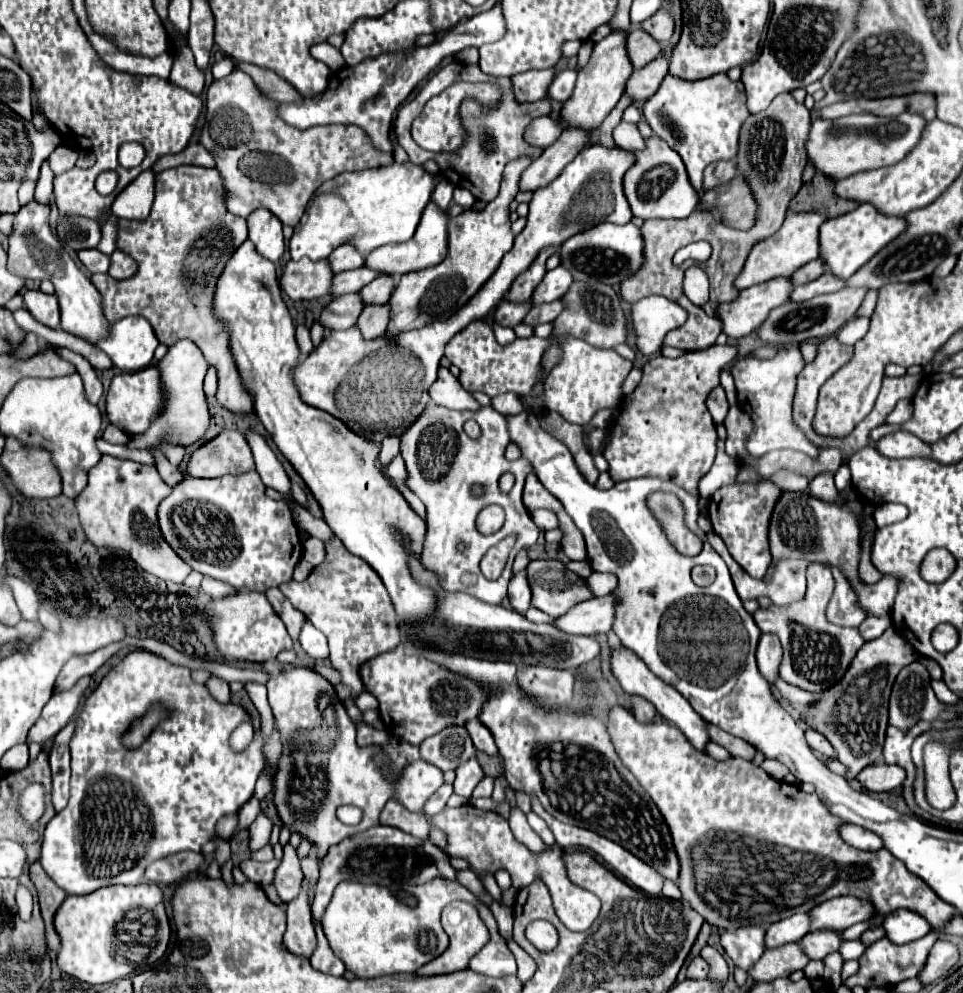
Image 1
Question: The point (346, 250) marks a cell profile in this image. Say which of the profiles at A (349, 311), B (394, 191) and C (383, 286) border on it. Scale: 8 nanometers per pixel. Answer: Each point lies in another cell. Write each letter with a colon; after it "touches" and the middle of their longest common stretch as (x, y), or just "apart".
A: apart
B: touches (349, 243)
C: apart

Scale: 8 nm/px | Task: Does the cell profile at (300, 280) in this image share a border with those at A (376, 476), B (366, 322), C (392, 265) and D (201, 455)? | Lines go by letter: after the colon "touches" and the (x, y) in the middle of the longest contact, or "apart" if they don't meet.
A: touches (280, 286)
B: apart
C: apart
D: apart

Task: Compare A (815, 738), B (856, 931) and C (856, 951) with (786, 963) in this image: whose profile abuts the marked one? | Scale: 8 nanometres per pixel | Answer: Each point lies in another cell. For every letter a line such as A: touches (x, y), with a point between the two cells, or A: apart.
A: apart
B: apart
C: apart

